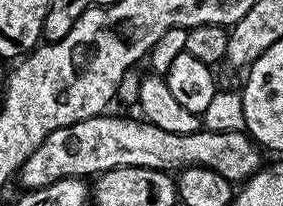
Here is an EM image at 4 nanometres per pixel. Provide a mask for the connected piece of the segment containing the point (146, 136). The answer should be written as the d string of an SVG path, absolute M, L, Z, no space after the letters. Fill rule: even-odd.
M102 114L83 122L63 126L47 138L31 154L19 169L22 189L32 190L49 186L63 178L96 178L102 172L123 166L143 166L176 174L183 168L206 168L223 174L230 182L250 180L263 167L262 149L247 131L212 132L202 130L191 134L171 134L171 130L159 130L159 126L144 118L128 120L125 116Z

